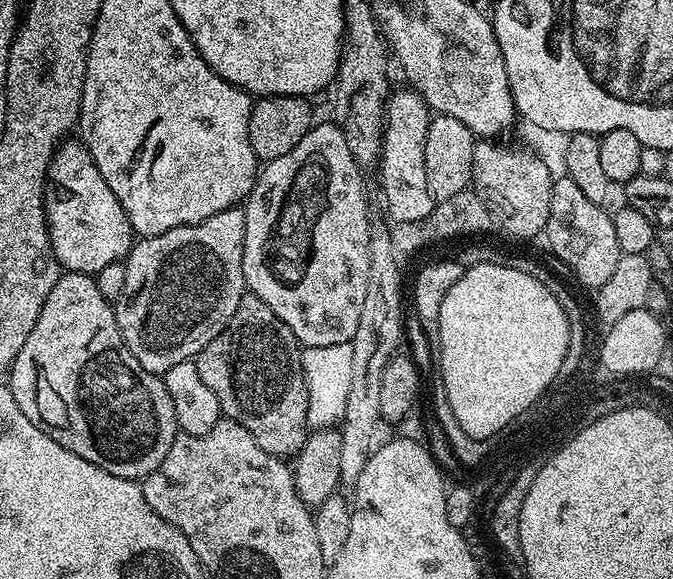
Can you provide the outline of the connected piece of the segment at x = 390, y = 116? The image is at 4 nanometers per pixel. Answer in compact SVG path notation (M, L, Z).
M404 86L401 92L396 90L389 95L378 171L380 170L380 192L384 195L384 208L393 225L419 224L432 213L434 201L430 186L426 186L426 130L429 119L428 104L411 87Z

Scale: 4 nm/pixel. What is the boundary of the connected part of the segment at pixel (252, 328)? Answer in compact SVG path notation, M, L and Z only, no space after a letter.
M245 294L222 334L211 340L194 360L202 382L218 397L221 413L246 426L262 450L281 458L295 457L310 435L308 387L303 371L292 372L295 344L290 326L281 322L262 298Z

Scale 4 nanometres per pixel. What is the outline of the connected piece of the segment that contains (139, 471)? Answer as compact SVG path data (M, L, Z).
M65 271L54 282L54 290L50 290L34 330L30 330L30 338L26 338L9 369L8 387L22 414L38 430L54 438L58 446L78 454L78 458L86 458L86 462L94 462L94 466L102 466L102 470L118 478L139 481L150 475L166 458L178 435L174 406L163 379L146 370L130 354L118 330L113 301L98 290L95 275L86 272Z

